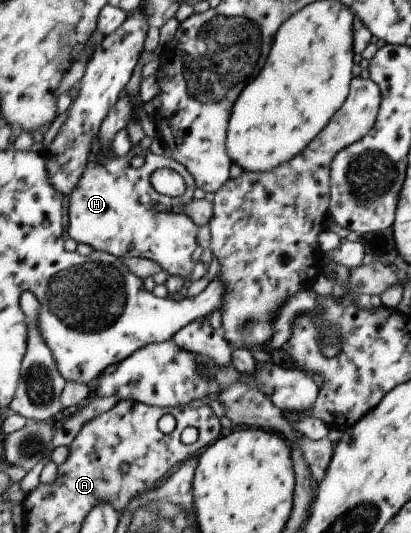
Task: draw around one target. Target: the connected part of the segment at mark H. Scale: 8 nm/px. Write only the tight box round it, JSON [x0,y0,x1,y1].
[66,135,198,279]

